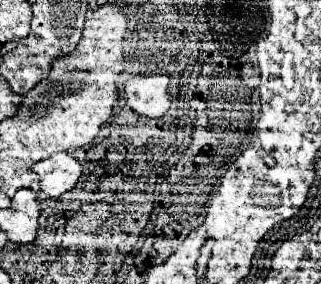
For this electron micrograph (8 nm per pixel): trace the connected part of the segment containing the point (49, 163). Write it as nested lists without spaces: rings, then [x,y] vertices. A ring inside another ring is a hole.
[[[68,152],[50,156],[32,168],[40,176],[40,190],[50,190],[50,174],[62,174],[62,194],[72,190],[82,176],[82,166]]]

